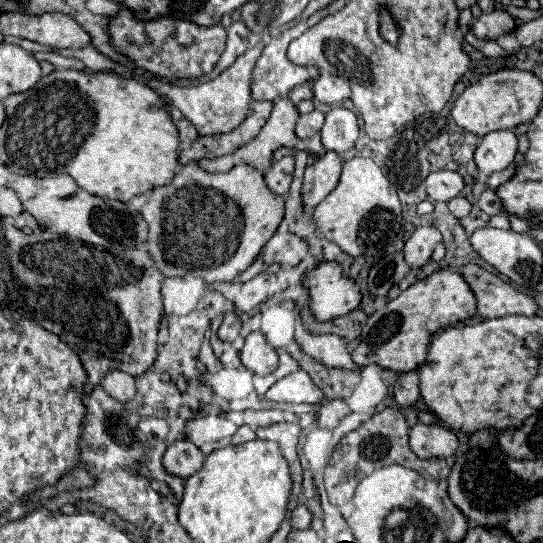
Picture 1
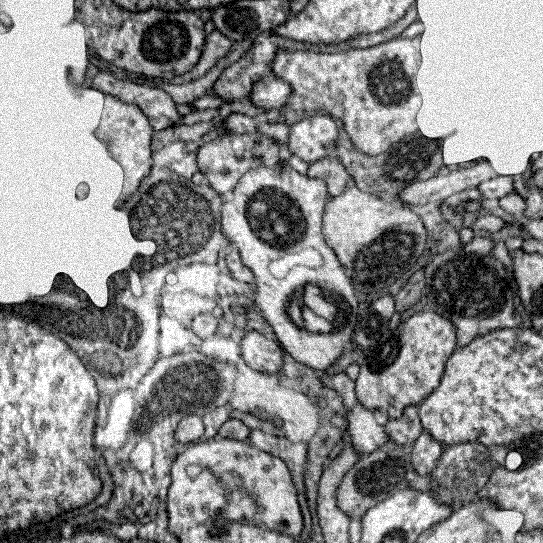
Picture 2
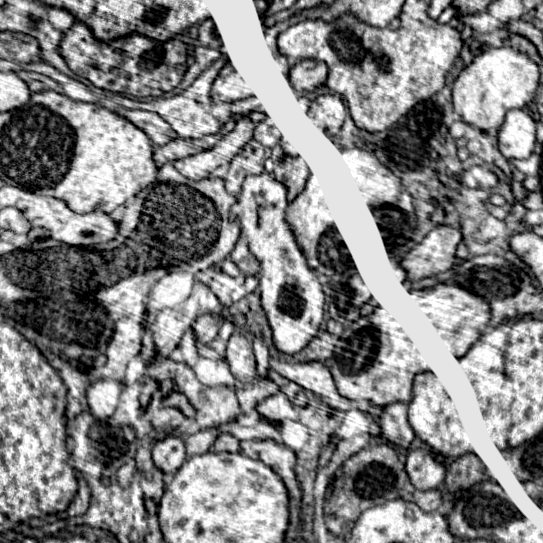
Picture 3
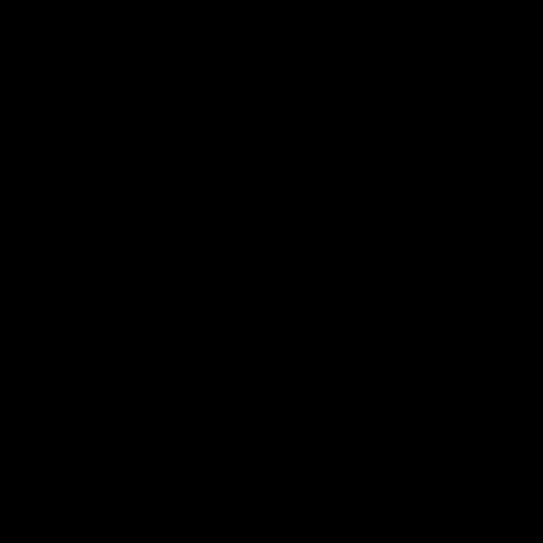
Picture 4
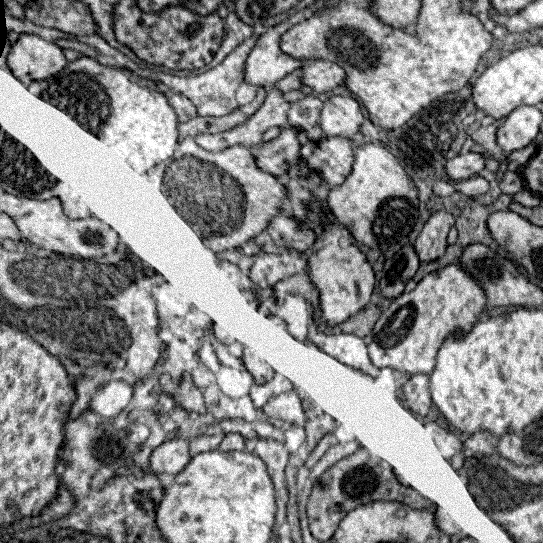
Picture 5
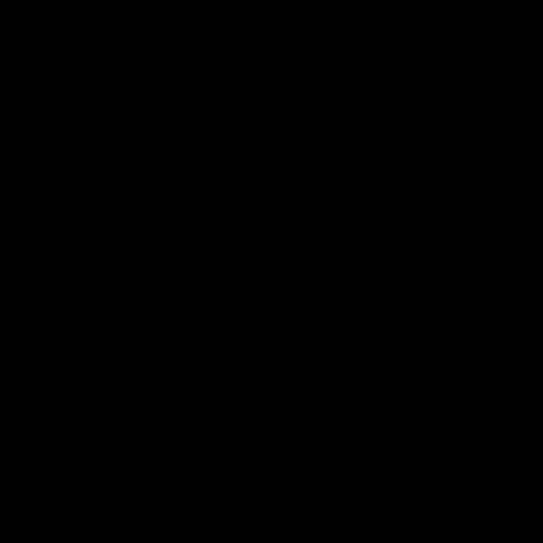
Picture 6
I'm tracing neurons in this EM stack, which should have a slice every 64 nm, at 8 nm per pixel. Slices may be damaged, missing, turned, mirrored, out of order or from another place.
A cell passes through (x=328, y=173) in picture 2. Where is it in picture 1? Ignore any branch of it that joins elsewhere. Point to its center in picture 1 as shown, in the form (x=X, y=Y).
(x=319, y=180)

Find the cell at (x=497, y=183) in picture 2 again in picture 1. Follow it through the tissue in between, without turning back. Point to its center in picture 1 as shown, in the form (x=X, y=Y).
(x=442, y=186)

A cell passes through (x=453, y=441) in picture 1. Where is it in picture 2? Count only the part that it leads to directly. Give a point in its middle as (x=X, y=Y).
(x=427, y=453)

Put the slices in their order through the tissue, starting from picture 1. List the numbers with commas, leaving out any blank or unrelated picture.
1, 5, 3, 2

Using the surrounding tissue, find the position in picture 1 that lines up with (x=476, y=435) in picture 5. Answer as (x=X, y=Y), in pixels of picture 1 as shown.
(x=475, y=435)

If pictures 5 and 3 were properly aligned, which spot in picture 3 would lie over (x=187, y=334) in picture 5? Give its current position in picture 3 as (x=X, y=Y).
(x=170, y=326)

